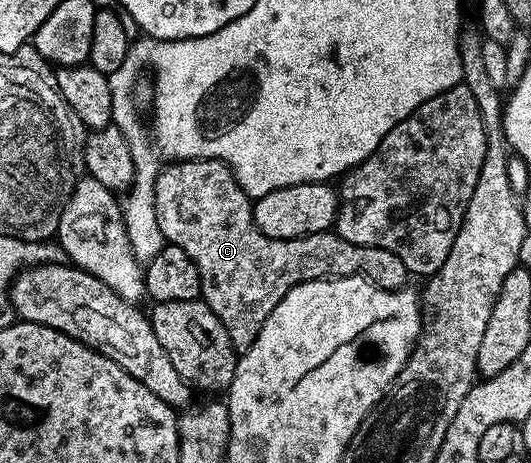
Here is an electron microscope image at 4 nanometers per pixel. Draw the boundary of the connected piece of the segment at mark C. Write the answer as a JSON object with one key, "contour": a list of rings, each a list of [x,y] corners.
{"contour":[[[183,159],[162,166],[153,186],[153,204],[161,238],[174,243],[195,261],[201,278],[201,299],[227,329],[233,350],[248,351],[259,337],[271,309],[292,287],[312,279],[360,275],[388,291],[400,291],[411,272],[387,249],[351,245],[332,230],[298,239],[267,237],[253,220],[254,200],[237,183],[233,168],[222,159]]]}

